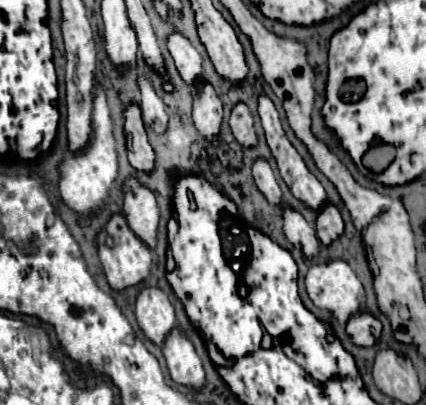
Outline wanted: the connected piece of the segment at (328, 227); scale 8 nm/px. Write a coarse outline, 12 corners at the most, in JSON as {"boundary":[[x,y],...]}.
{"boundary":[[326,202],[316,218],[316,236],[330,244],[344,232],[336,206]]}

